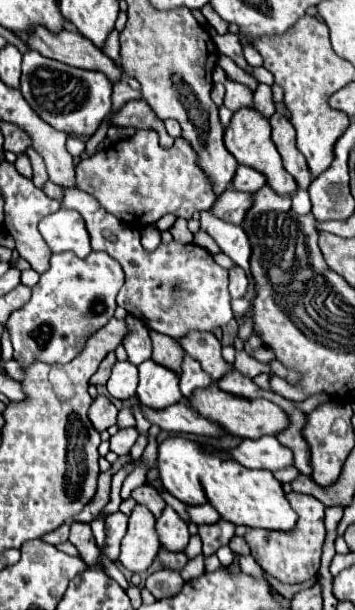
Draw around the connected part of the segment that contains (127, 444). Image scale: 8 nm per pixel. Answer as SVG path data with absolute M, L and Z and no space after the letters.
M127 427L127 429L119 429L109 441L111 441L111 451L117 455L129 455L135 439L137 439L137 431L135 427Z

